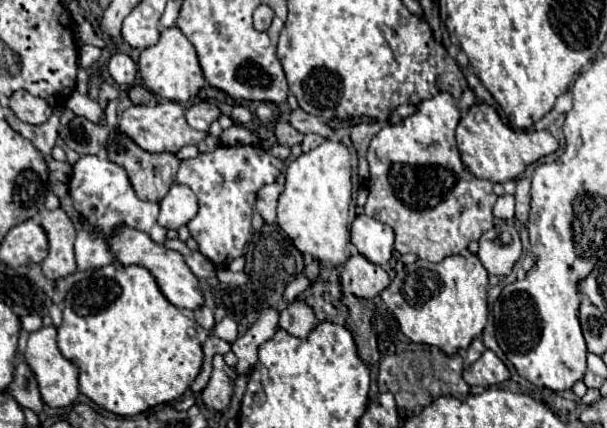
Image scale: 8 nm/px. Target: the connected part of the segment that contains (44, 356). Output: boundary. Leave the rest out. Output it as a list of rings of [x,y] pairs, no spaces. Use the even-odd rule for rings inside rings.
[[[42,327],[34,333],[30,333],[28,343],[26,343],[26,351],[24,351],[24,359],[26,363],[32,367],[42,399],[46,405],[50,407],[72,407],[80,395],[78,391],[78,367],[68,361],[60,349],[56,347],[56,327]]]

